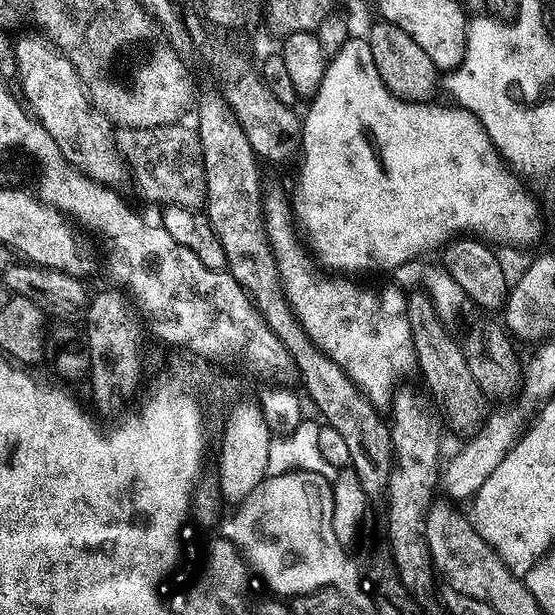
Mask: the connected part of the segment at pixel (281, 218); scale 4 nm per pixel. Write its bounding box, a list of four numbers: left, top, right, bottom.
[263,189,416,411]

